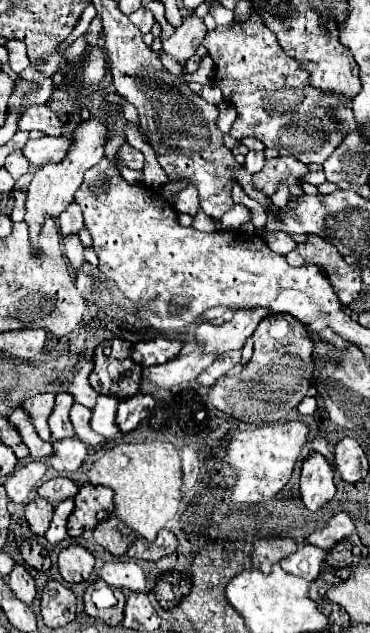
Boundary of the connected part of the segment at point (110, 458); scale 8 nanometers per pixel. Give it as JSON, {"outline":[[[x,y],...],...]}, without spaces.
{"outline":[[[172,442],[118,444],[98,458],[88,470],[90,484],[114,490],[114,514],[136,534],[154,540],[168,526],[182,502],[182,462],[180,450]]]}

